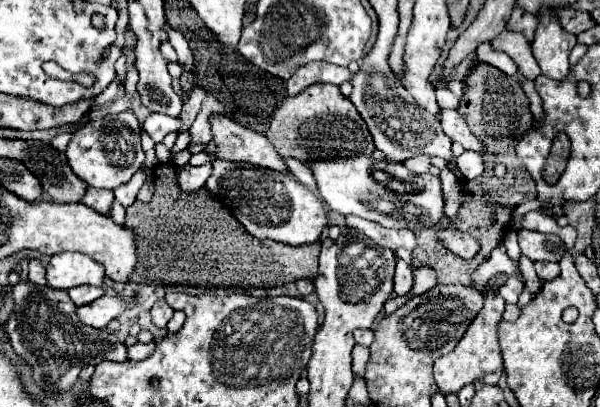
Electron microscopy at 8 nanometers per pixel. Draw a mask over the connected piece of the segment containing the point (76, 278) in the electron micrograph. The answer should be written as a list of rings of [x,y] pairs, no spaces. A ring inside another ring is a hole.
[[[59,252],[47,264],[47,284],[51,288],[69,290],[81,284],[103,286],[105,270],[79,252]]]

